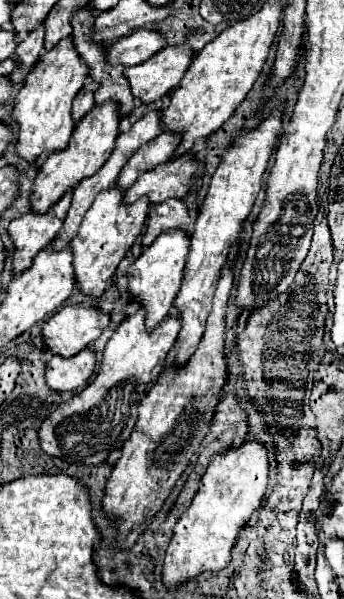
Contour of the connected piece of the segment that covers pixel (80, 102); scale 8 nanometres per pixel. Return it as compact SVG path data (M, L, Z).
M88 82L86 86L82 86L82 90L78 92L78 96L74 98L74 120L78 122L92 106L95 106L95 101L92 96L94 96L94 90L98 88L98 82Z

